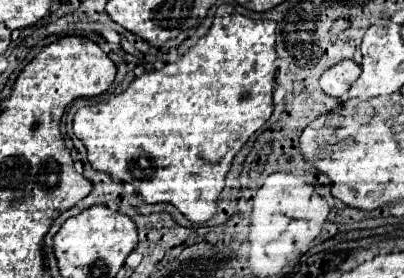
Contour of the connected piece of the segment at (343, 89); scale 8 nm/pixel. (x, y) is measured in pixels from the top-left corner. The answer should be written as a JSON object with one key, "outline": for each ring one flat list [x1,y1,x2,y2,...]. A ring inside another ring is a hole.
{"outline":[[342,60,322,74,320,86,328,96,344,98,350,86,358,80,358,76,360,76,360,66,352,60]]}

